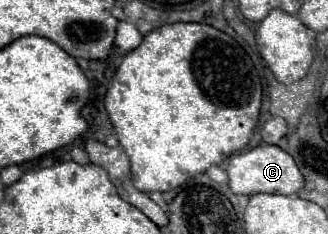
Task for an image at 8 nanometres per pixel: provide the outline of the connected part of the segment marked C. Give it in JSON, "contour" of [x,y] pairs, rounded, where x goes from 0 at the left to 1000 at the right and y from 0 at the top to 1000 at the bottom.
{"contour":[[[790,620],[759,645],[710,654],[698,671],[698,808],[723,833],[777,833],[777,825],[857,825],[887,833],[924,799],[924,748],[893,688],[893,671],[851,637],[845,620]]]}

